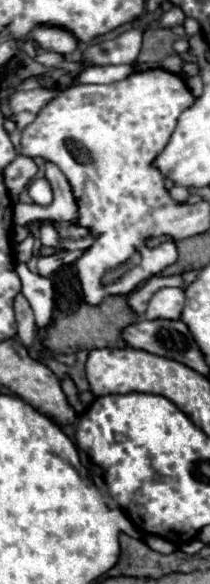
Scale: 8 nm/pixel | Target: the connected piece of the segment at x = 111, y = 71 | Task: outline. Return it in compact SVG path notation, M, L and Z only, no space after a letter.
M136 63L90 67L88 71L84 71L84 75L80 75L78 83L114 83L114 81L120 81L120 79L132 75L132 73L136 71L134 65L136 65Z

